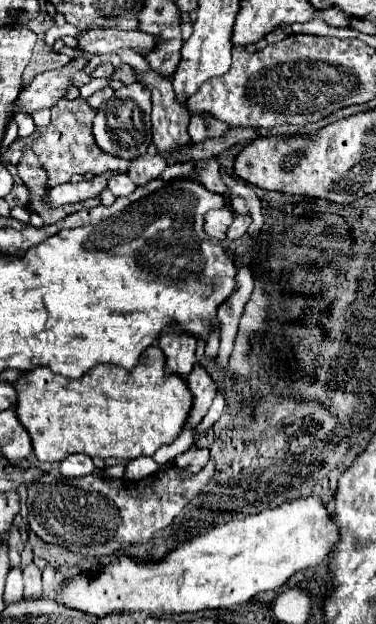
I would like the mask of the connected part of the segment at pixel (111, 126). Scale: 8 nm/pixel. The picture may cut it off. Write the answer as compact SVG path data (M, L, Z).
M137 81L117 89L113 97L105 103L105 119L93 121L91 129L93 129L97 147L113 157L121 157L127 161L147 153L151 145L151 121L149 121L151 105L149 103L151 103L151 93Z

